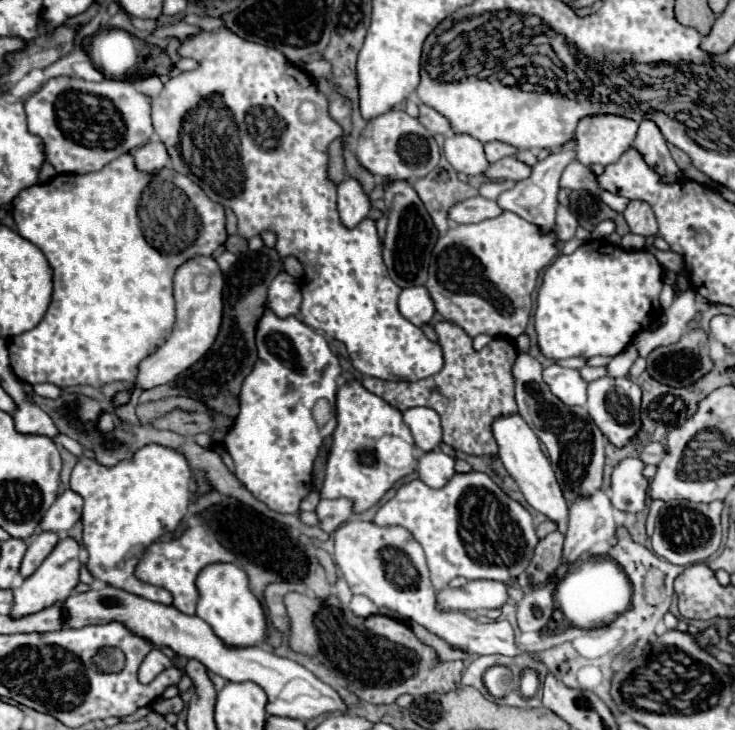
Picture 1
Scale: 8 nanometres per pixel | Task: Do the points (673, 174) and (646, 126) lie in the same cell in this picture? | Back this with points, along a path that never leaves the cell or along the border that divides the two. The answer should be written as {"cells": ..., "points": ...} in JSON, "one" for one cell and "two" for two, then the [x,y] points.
{"cells":"one","points":[[664,156]]}

